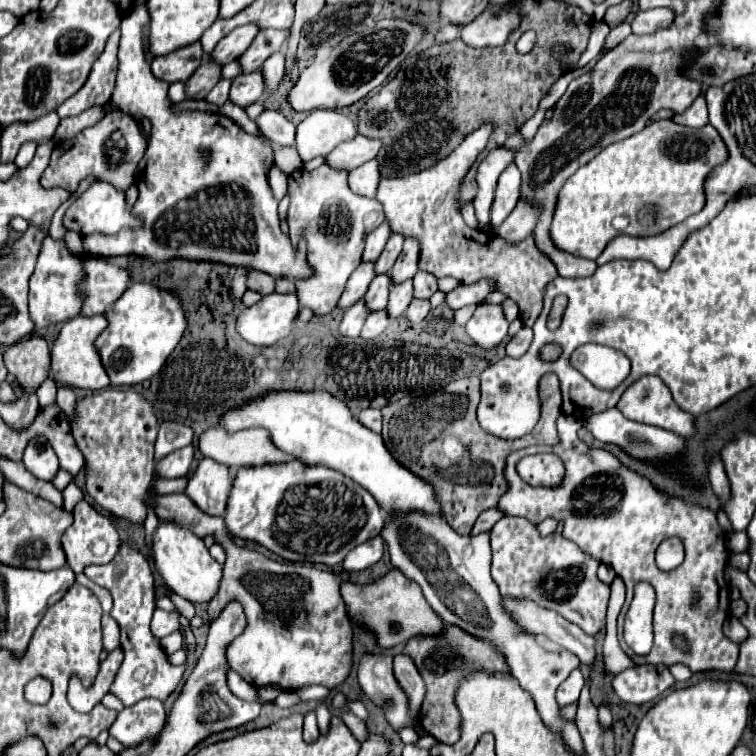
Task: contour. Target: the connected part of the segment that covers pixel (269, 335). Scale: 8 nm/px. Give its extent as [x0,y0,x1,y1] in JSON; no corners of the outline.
[236,293,298,345]

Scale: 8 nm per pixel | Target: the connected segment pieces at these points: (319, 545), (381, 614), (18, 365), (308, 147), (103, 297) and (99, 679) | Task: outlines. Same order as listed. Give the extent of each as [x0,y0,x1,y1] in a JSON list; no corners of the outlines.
[[224,461,384,565],[342,569,444,649],[4,334,48,391],[296,109,358,163],[78,257,128,315],[67,647,124,713]]

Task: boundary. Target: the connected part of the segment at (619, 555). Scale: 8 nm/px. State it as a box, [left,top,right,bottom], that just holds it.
[498,415,738,673]

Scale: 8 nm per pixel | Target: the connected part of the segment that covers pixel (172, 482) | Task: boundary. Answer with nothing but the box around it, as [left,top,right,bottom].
[150,477,186,493]

